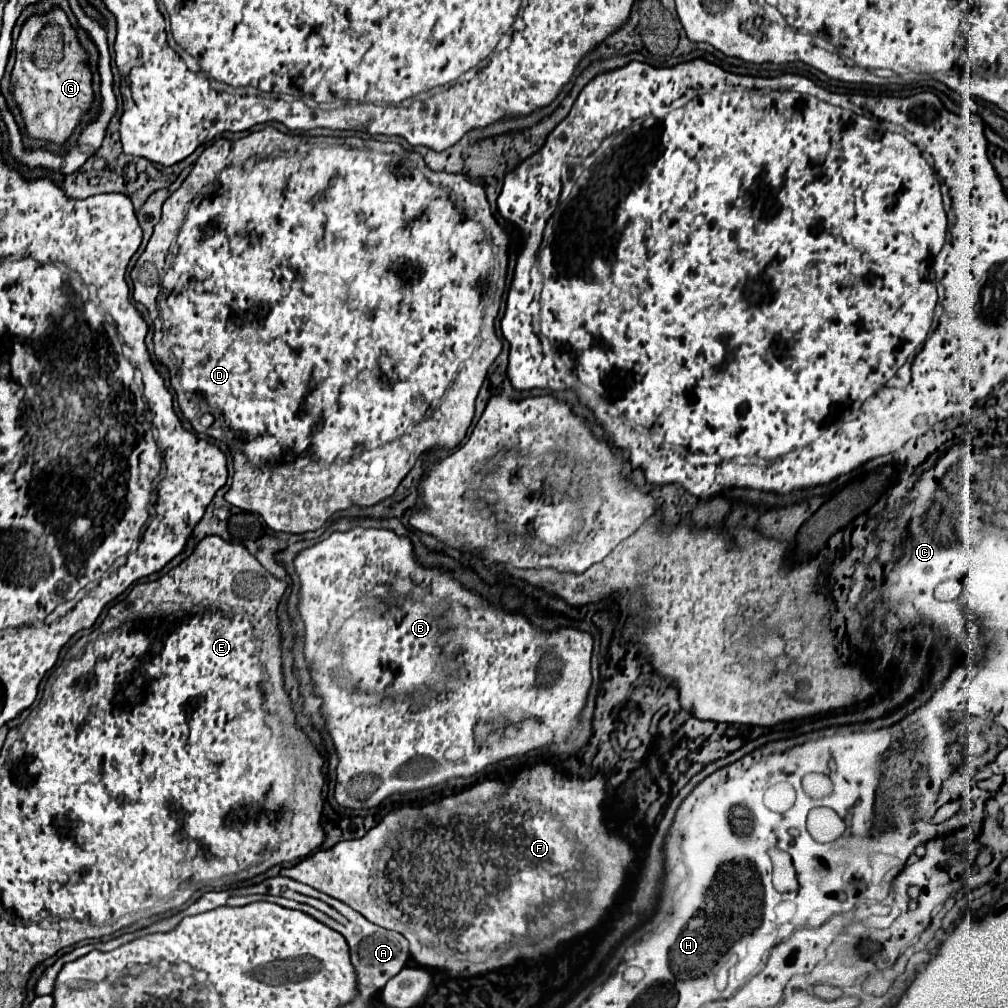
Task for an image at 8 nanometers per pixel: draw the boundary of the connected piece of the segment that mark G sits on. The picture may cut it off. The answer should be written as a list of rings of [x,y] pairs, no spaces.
[[[54,6],[48,12],[33,13],[24,22],[19,36],[10,90],[20,108],[26,134],[34,140],[62,146],[94,102],[92,72],[86,62],[88,50],[80,44],[76,30],[70,26],[70,20],[60,6]]]

